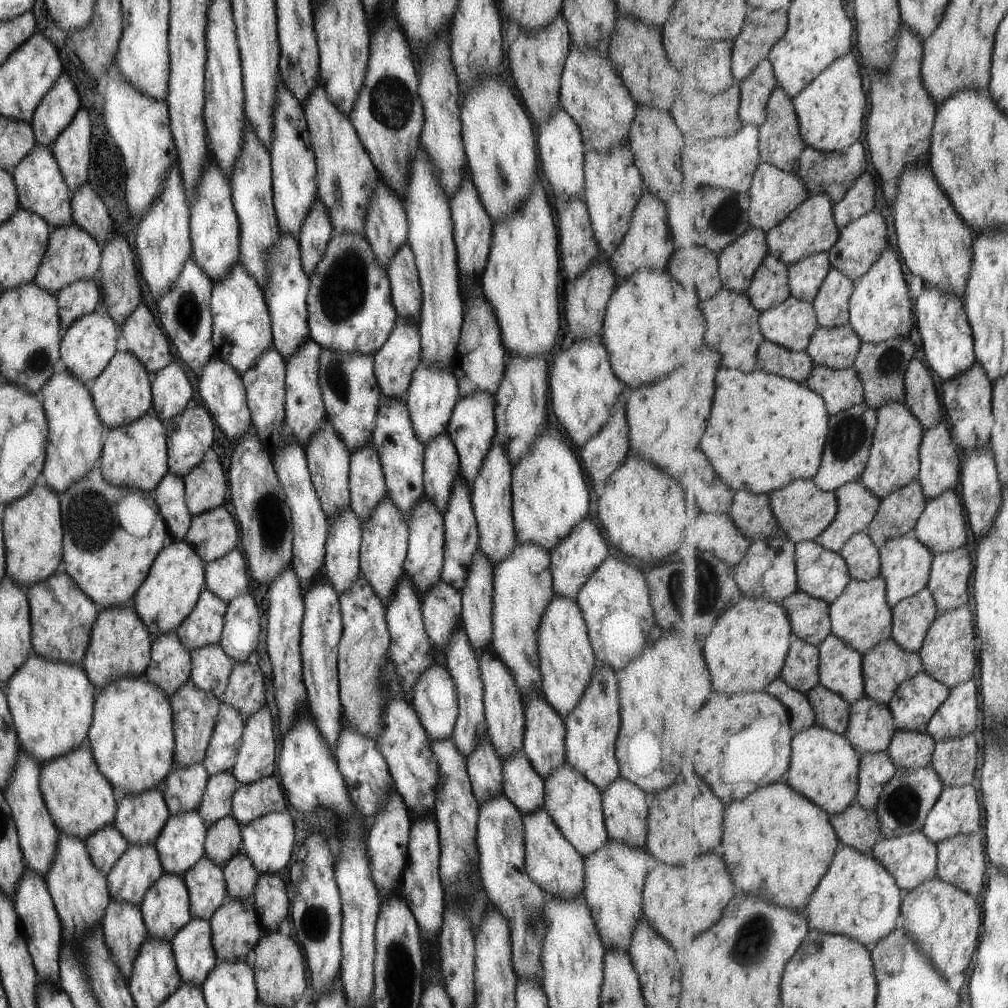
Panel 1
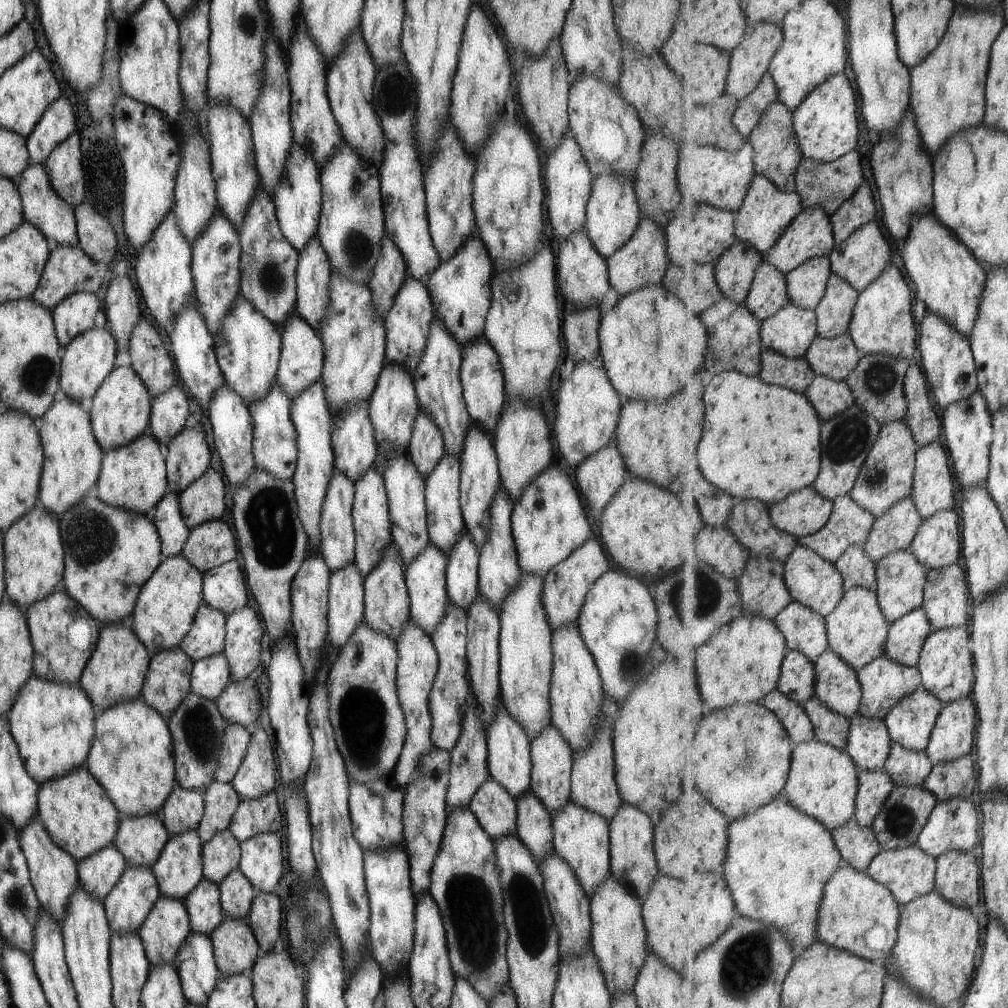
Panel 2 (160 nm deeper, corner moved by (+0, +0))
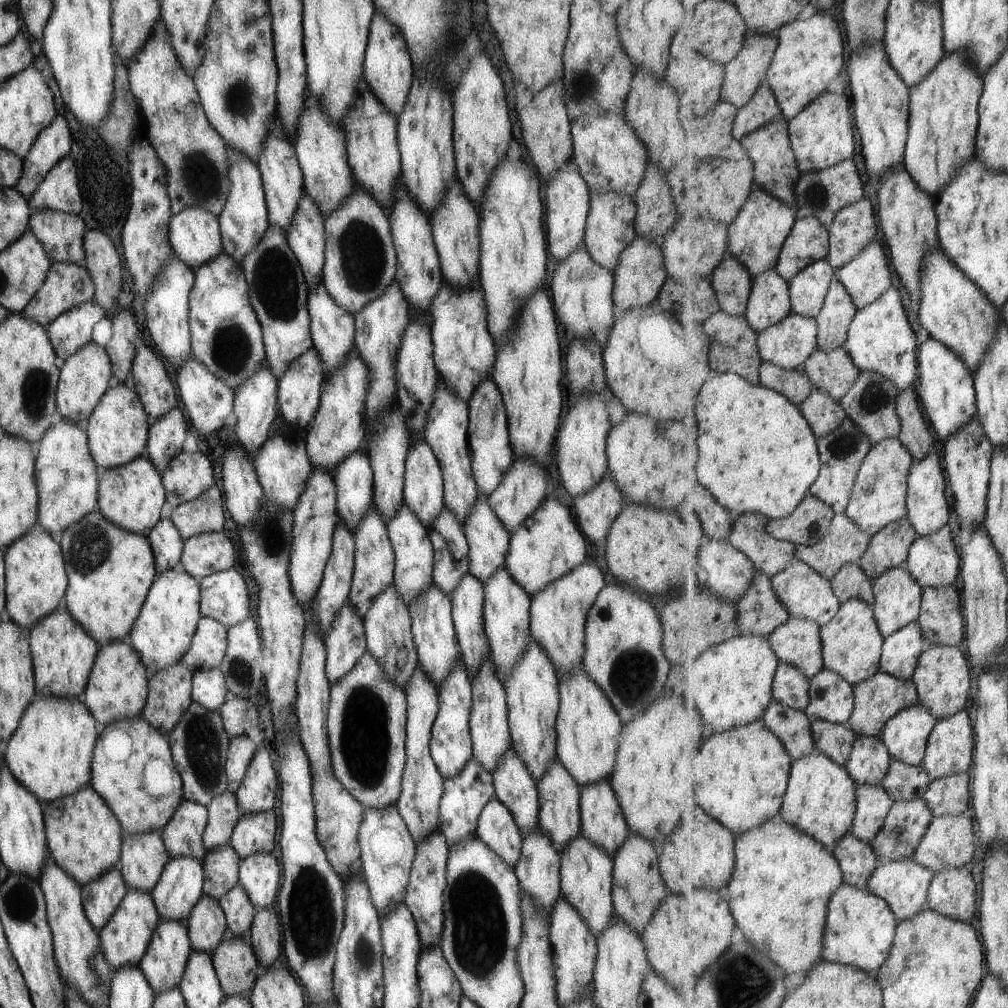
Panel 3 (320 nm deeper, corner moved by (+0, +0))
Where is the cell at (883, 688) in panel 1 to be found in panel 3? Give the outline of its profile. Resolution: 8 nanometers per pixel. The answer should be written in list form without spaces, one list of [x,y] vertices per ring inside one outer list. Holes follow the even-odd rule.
[[[879,672],[865,683],[854,688],[854,711],[852,712],[849,727],[857,736],[879,737],[883,735],[886,724],[901,711],[919,704],[918,688],[911,681],[896,679],[887,673]]]

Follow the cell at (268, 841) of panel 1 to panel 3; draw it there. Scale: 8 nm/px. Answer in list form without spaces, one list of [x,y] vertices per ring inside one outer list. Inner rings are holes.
[[[254,853],[238,862],[238,883],[256,910],[271,907],[280,878],[281,868],[271,853]]]

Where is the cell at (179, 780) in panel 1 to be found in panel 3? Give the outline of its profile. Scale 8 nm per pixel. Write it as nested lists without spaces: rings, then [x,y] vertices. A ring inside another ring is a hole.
[[[181,799],[173,811],[169,822],[160,830],[161,840],[169,857],[193,857],[201,862],[206,849],[202,845],[202,832],[207,822],[208,814],[203,805]]]

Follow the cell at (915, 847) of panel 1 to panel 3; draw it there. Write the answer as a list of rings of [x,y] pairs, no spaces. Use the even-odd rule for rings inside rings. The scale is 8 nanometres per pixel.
[[[913,859],[887,861],[875,869],[867,889],[887,901],[899,922],[908,921],[914,919],[927,906],[934,876],[935,873],[930,868],[925,868]]]

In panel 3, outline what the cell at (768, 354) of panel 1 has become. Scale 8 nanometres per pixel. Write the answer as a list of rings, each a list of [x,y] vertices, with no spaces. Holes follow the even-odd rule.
[[[764,362],[760,379],[763,385],[786,396],[798,407],[805,403],[815,390],[812,380],[803,369],[789,370]]]

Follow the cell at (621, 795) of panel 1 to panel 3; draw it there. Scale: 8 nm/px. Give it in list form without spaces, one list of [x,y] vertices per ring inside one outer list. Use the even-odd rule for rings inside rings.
[[[629,832],[627,840],[612,856],[612,885],[610,897],[614,916],[634,933],[641,934],[657,904],[665,896],[665,884],[657,868],[657,852],[649,840]]]

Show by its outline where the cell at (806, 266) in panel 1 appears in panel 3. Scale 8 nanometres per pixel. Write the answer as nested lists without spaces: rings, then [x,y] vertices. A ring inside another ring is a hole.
[[[827,260],[812,264],[790,280],[793,314],[816,319],[823,310],[835,269]]]

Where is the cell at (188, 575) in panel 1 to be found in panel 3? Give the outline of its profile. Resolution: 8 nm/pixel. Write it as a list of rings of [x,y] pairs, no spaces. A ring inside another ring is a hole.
[[[177,567],[157,573],[126,637],[148,674],[180,662],[202,617],[198,611],[199,599],[198,581],[184,570]]]

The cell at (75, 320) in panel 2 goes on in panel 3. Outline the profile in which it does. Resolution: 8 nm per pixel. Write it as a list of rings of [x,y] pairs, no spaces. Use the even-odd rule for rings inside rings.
[[[89,300],[56,316],[45,332],[57,358],[65,360],[91,341],[93,327],[103,315],[108,312]]]

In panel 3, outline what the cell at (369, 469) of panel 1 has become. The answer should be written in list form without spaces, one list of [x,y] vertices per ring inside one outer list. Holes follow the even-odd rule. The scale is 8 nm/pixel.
[[[373,502],[367,512],[358,522],[353,534],[354,567],[350,591],[348,592],[348,604],[361,620],[374,596],[377,596],[382,590],[390,586],[394,571],[394,552],[386,531],[386,522],[374,508]]]

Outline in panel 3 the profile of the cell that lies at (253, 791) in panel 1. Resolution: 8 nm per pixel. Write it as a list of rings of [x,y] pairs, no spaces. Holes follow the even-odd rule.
[[[245,813],[235,824],[227,844],[233,847],[236,855],[243,860],[254,853],[271,853],[275,848],[275,813]]]

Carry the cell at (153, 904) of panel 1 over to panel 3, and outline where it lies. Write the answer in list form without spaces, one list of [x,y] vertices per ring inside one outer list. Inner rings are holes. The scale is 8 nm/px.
[[[160,919],[152,932],[147,950],[138,962],[138,967],[153,989],[154,994],[177,987],[183,976],[189,953],[192,951],[186,927],[183,921]]]

